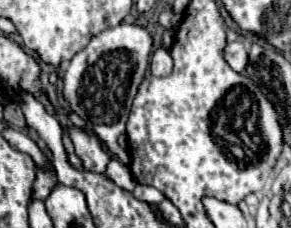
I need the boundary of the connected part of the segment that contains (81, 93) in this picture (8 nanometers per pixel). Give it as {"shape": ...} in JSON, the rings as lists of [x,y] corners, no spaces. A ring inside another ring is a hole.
{"shape":[[[122,21],[120,25],[94,35],[90,43],[72,57],[64,73],[64,95],[70,101],[72,111],[86,121],[86,125],[100,137],[110,153],[114,153],[124,165],[128,165],[130,155],[118,145],[118,137],[126,133],[132,99],[144,81],[150,65],[150,53],[150,33],[132,21]]]}

